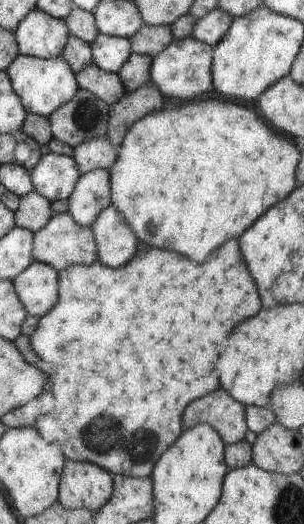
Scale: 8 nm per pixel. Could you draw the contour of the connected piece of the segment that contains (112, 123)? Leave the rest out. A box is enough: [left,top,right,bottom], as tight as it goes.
[106,82,165,148]

